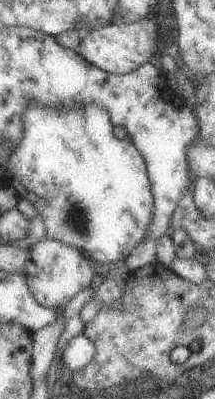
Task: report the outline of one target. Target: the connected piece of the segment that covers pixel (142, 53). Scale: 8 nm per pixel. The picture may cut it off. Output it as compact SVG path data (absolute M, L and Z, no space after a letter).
M146 18L132 23L126 21L119 24L106 23L94 30L83 32L82 39L74 51L81 59L101 70L114 75L125 74L150 61L153 54L156 55L164 48L162 33L157 30L154 21Z

